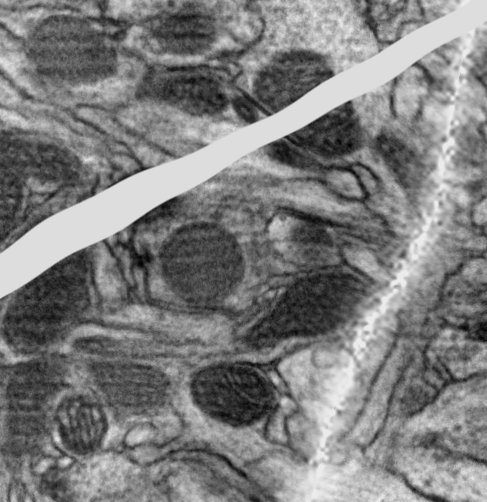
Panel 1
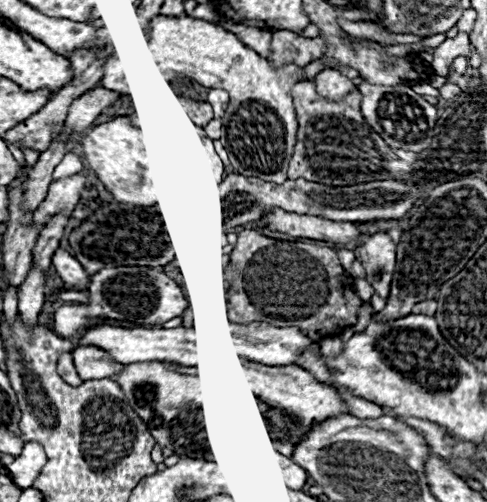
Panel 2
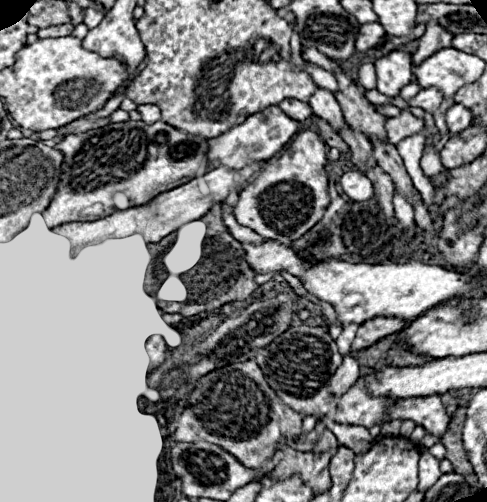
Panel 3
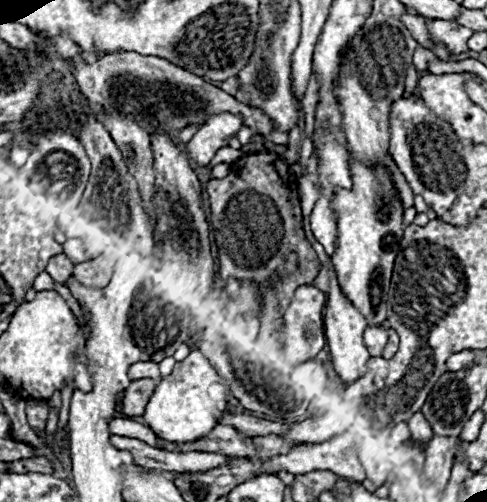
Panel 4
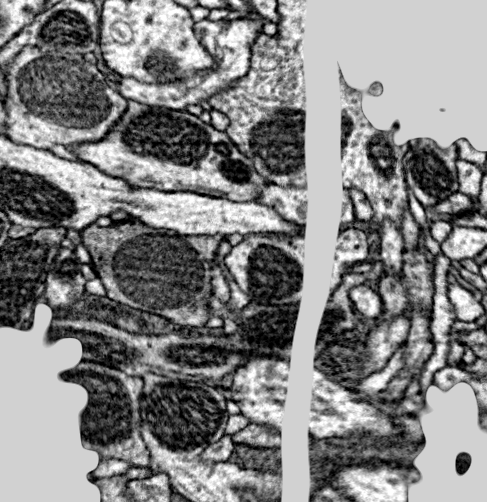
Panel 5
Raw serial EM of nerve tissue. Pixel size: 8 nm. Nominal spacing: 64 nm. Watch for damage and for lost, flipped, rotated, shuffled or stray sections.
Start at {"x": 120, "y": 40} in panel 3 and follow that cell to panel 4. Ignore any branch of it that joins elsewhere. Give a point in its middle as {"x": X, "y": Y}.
{"x": 456, "y": 182}

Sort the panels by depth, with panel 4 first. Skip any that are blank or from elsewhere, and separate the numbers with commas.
4, 1, 2, 5, 3

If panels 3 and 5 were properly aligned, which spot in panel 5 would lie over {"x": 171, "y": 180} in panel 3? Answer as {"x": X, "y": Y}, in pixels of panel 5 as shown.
{"x": 204, "y": 188}

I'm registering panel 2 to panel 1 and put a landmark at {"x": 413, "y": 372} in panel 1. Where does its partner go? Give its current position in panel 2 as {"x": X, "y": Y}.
{"x": 39, "y": 144}

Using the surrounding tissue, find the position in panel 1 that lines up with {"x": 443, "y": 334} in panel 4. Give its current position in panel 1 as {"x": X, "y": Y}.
{"x": 370, "y": 119}

